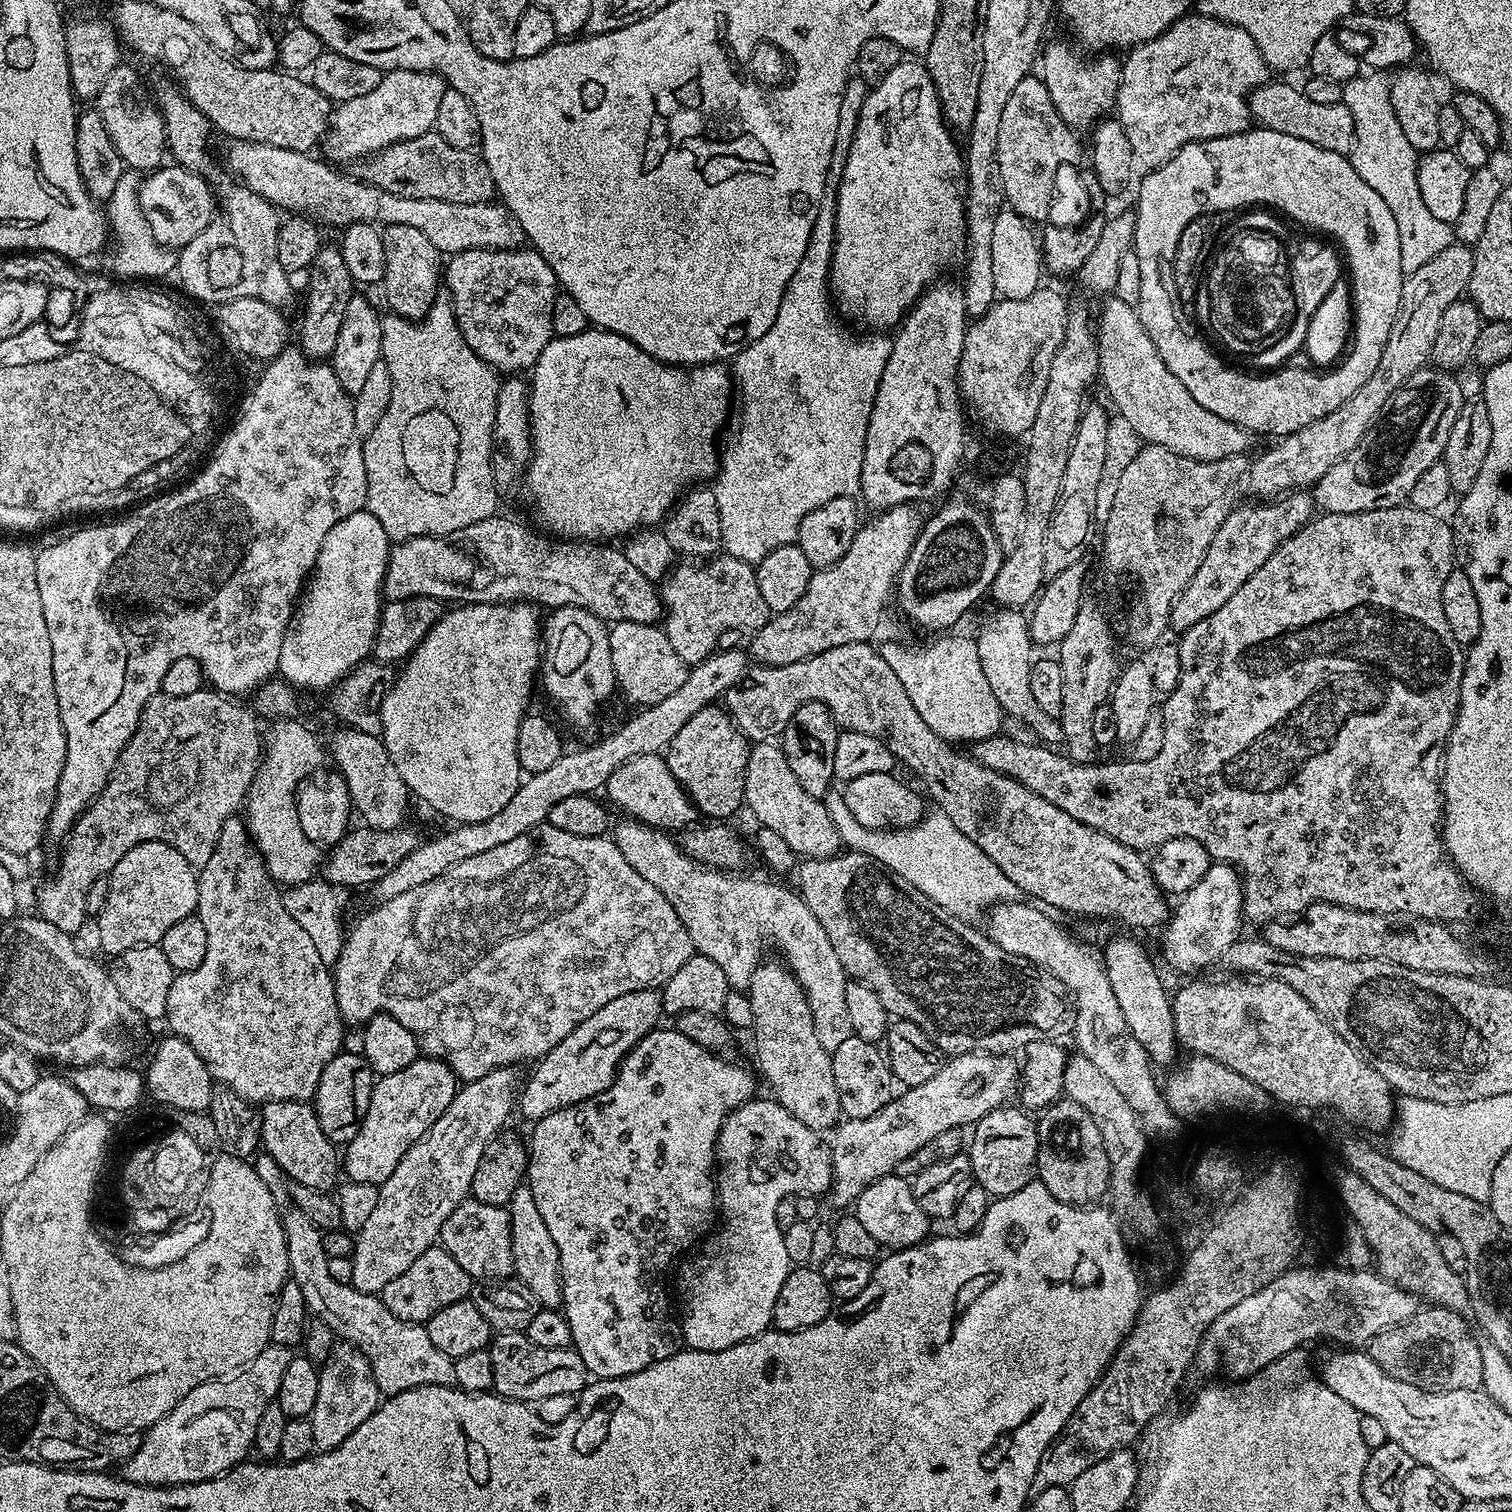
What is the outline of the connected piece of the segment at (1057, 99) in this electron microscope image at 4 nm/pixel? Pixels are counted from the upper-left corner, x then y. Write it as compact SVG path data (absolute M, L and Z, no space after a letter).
M1051 40L1043 45L1038 60L1044 85L1046 90L1050 90L1050 100L1054 102L1058 114L1074 130L1095 129L1116 107L1121 61L1115 60L1112 54L1097 55L1100 56L1097 60L1084 60L1085 53L1075 43L1072 45L1064 40Z

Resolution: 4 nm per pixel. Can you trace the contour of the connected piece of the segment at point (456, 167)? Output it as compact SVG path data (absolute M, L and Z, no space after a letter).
M430 131L402 142L394 142L365 159L355 161L350 168L357 180L390 190L402 198L438 198L442 202L486 204L497 195L496 183L483 155L470 148L450 146L446 138Z

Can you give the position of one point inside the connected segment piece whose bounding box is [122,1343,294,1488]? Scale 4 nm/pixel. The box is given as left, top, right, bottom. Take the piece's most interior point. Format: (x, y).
(211, 1431)

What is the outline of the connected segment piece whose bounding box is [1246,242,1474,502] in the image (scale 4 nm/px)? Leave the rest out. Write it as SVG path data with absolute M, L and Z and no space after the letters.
M1454 242L1446 246L1426 266L1407 273L1402 286L1402 302L1398 310L1398 318L1390 330L1390 338L1386 342L1386 350L1382 350L1382 359L1366 382L1362 382L1360 389L1346 398L1338 410L1330 410L1326 418L1318 418L1318 422L1310 422L1310 426L1302 426L1297 432L1289 432L1281 444L1273 446L1269 452L1264 452L1260 460L1253 459L1246 473L1247 479L1252 479L1253 497L1267 502L1279 498L1293 490L1303 489L1305 486L1315 486L1322 474L1330 470L1330 466L1342 462L1358 442L1368 433L1386 402L1399 388L1413 379L1412 376L1425 363L1431 361L1431 350L1434 338L1441 325L1442 314L1449 309L1450 304L1461 299L1467 293L1470 274L1474 274L1473 249L1469 245Z

